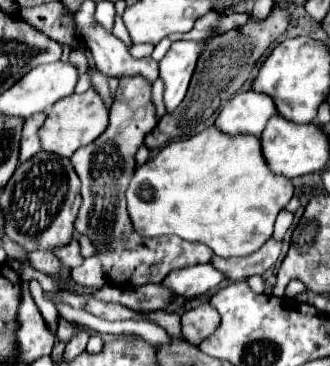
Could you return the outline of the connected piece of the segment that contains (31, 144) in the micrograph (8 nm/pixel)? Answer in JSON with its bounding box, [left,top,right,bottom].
[19,113,47,161]

